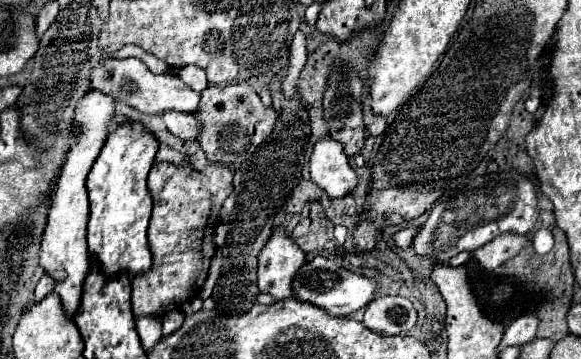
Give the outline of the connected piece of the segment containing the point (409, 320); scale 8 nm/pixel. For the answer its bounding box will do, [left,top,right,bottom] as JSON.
[363,295,417,335]

